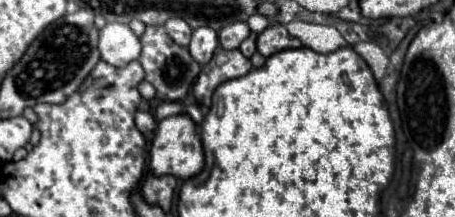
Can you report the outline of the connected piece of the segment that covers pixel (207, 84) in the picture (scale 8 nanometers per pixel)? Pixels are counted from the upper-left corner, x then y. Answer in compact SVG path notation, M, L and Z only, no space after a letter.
M217 49L213 58L203 69L193 87L193 95L205 107L211 107L213 91L229 77L243 77L251 71L251 61L239 49L227 51Z

